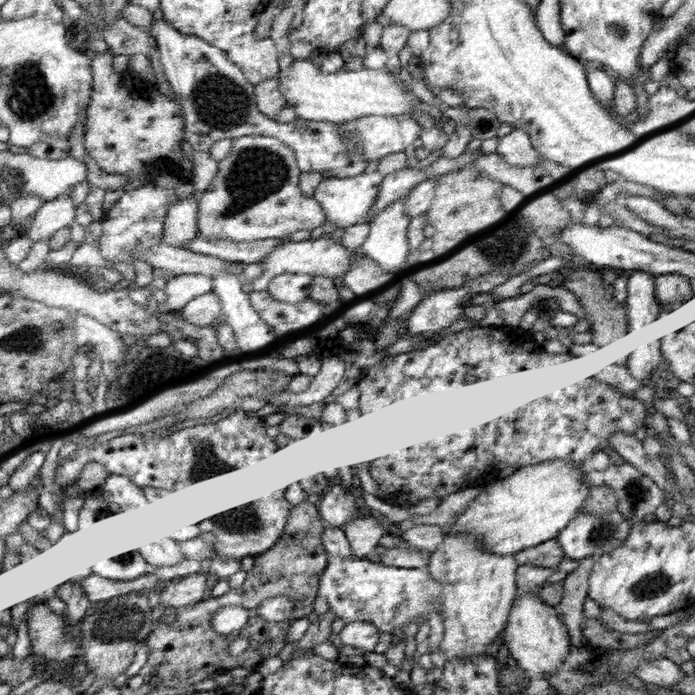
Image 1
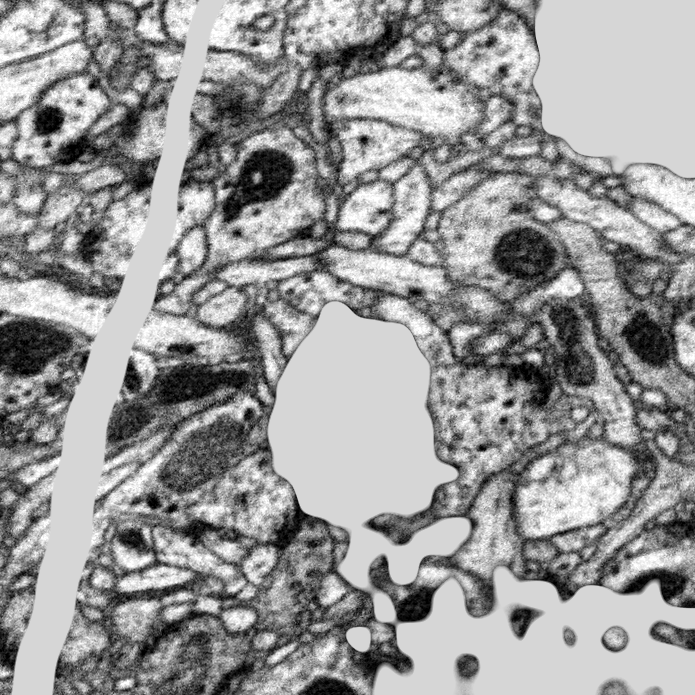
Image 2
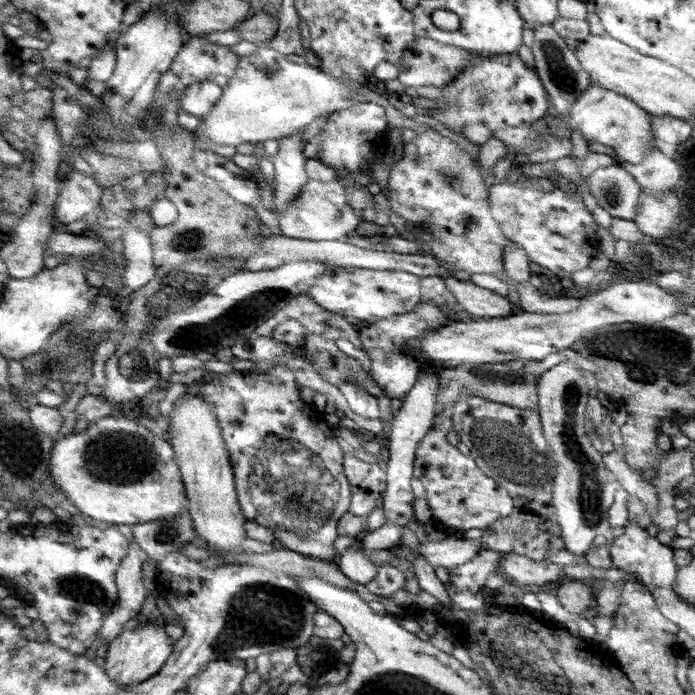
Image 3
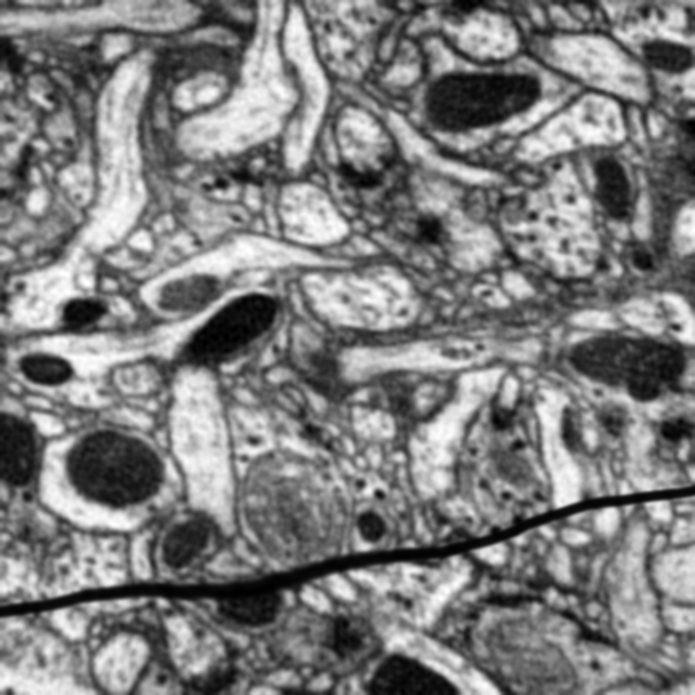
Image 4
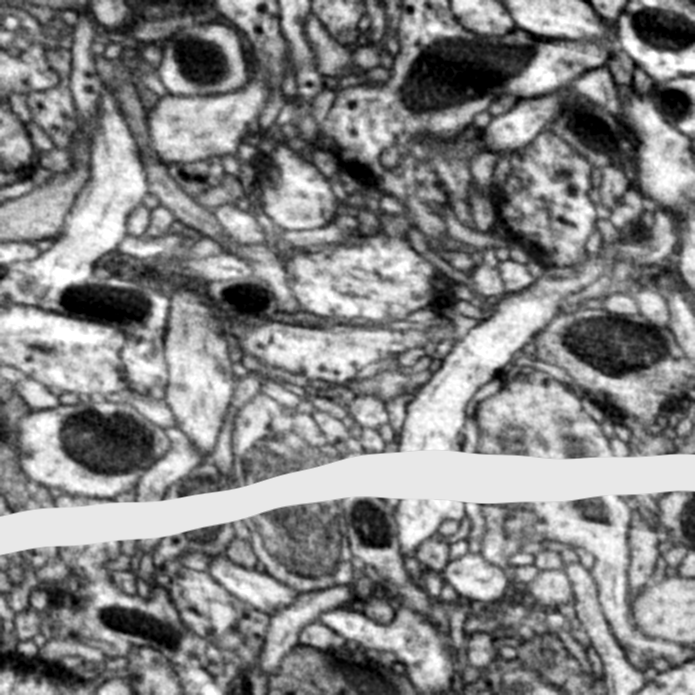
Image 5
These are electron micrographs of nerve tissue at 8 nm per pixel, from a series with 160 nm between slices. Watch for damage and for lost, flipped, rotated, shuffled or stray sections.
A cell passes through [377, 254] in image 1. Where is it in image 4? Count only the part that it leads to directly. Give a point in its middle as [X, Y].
[295, 147]

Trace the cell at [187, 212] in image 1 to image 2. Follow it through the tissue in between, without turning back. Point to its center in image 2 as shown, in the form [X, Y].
[193, 253]

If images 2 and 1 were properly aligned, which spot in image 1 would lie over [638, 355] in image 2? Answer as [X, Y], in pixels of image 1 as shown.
[609, 332]

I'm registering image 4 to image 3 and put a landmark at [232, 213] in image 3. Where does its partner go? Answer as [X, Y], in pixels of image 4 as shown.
[233, 216]

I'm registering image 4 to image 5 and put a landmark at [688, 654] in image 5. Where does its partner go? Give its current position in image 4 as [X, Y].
[684, 619]

